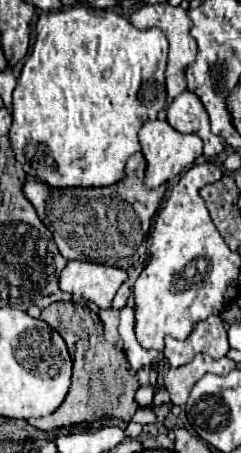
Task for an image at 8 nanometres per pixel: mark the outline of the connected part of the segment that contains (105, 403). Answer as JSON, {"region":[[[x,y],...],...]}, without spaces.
{"region":[[[60,301],[42,309],[42,319],[52,329],[56,329],[66,341],[73,362],[71,386],[64,403],[52,415],[40,419],[32,417],[28,423],[36,429],[50,431],[56,427],[68,427],[82,421],[96,421],[102,417],[116,417],[122,421],[130,421],[130,417],[138,409],[134,401],[134,393],[140,387],[136,371],[130,367],[126,353],[122,349],[116,349],[112,343],[104,339],[100,317],[87,306],[82,307],[73,301]]]}

